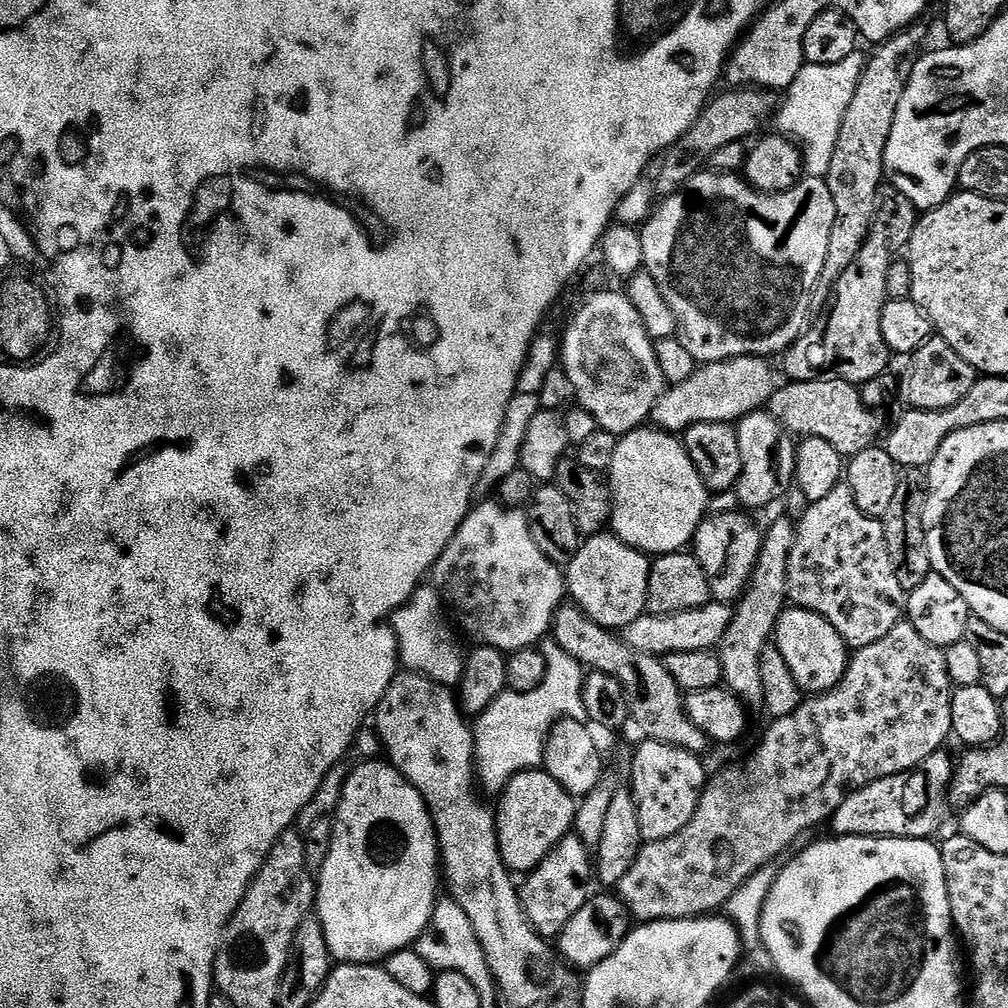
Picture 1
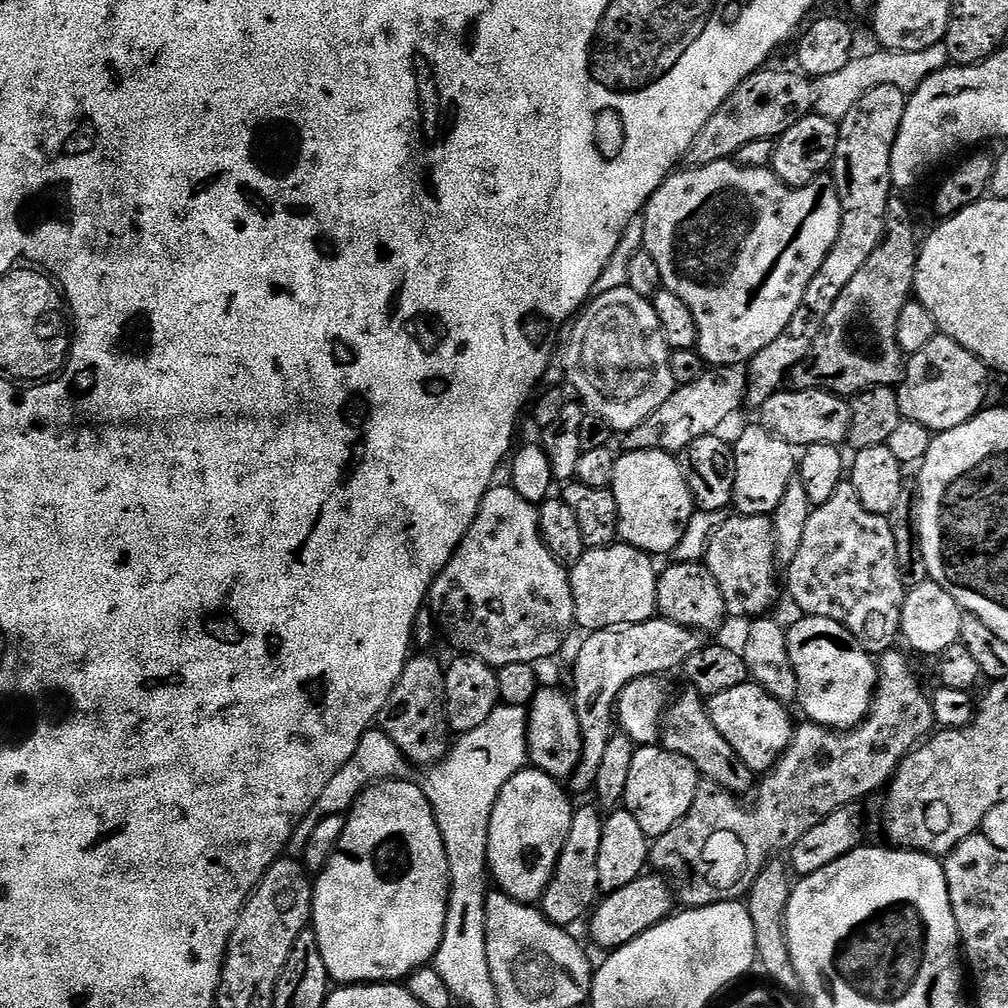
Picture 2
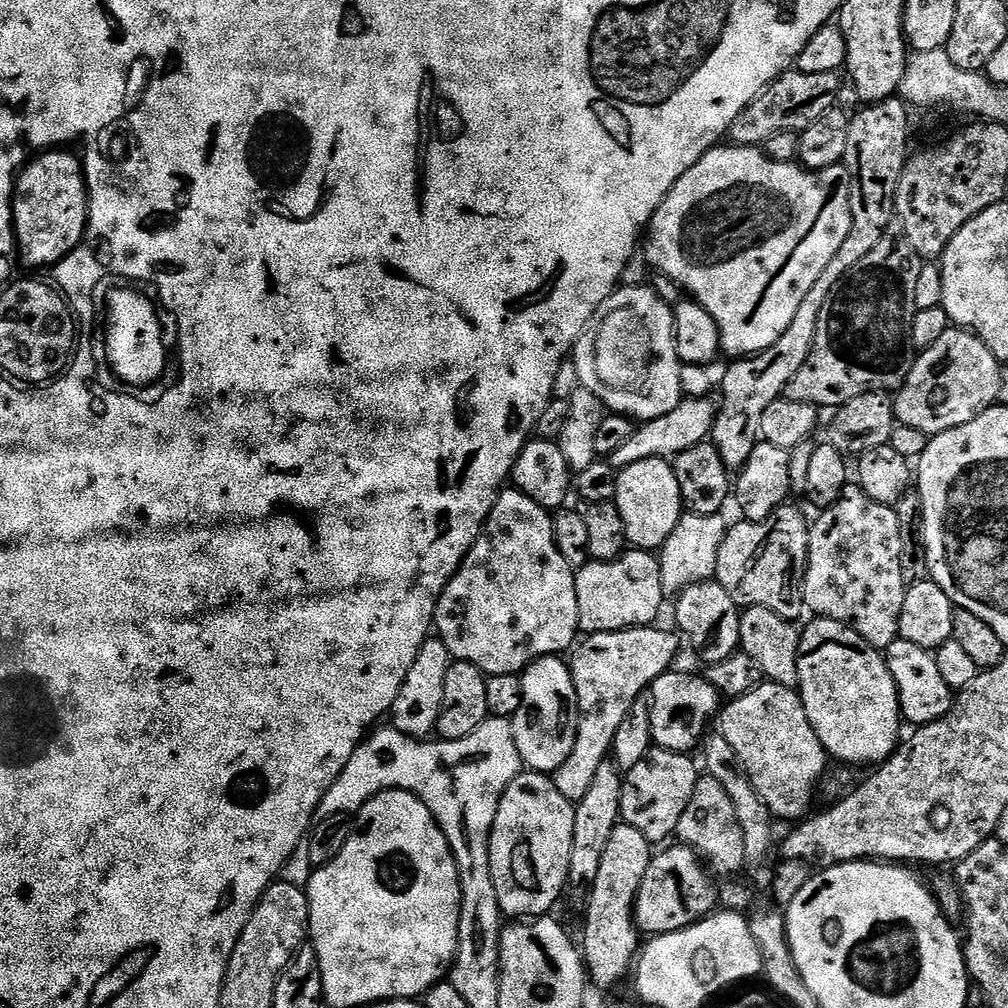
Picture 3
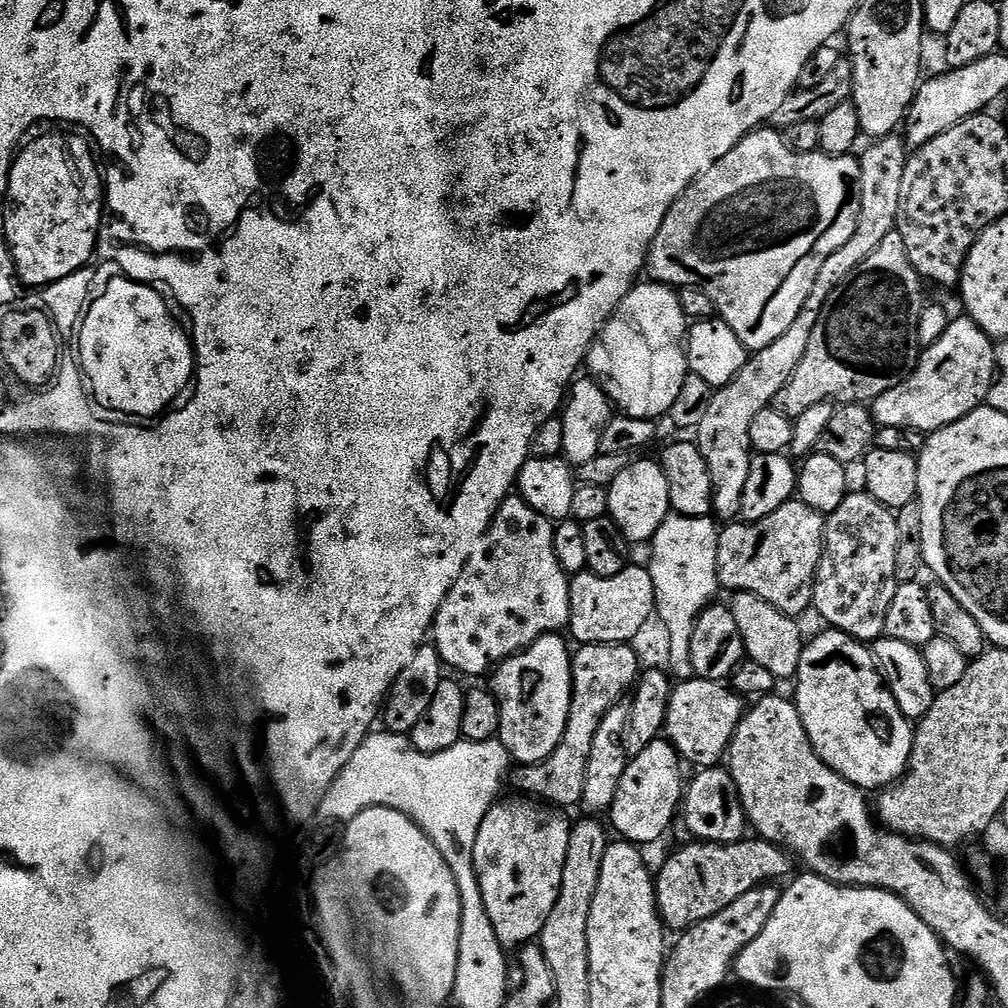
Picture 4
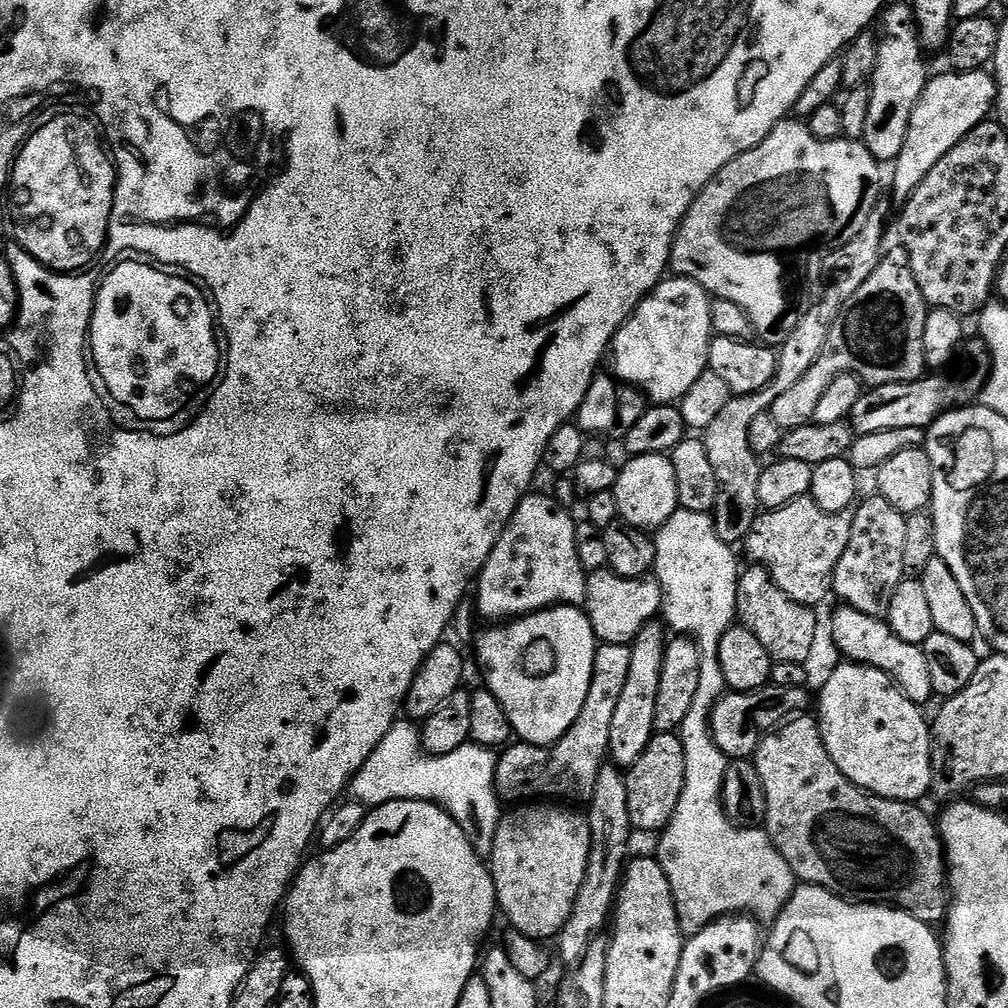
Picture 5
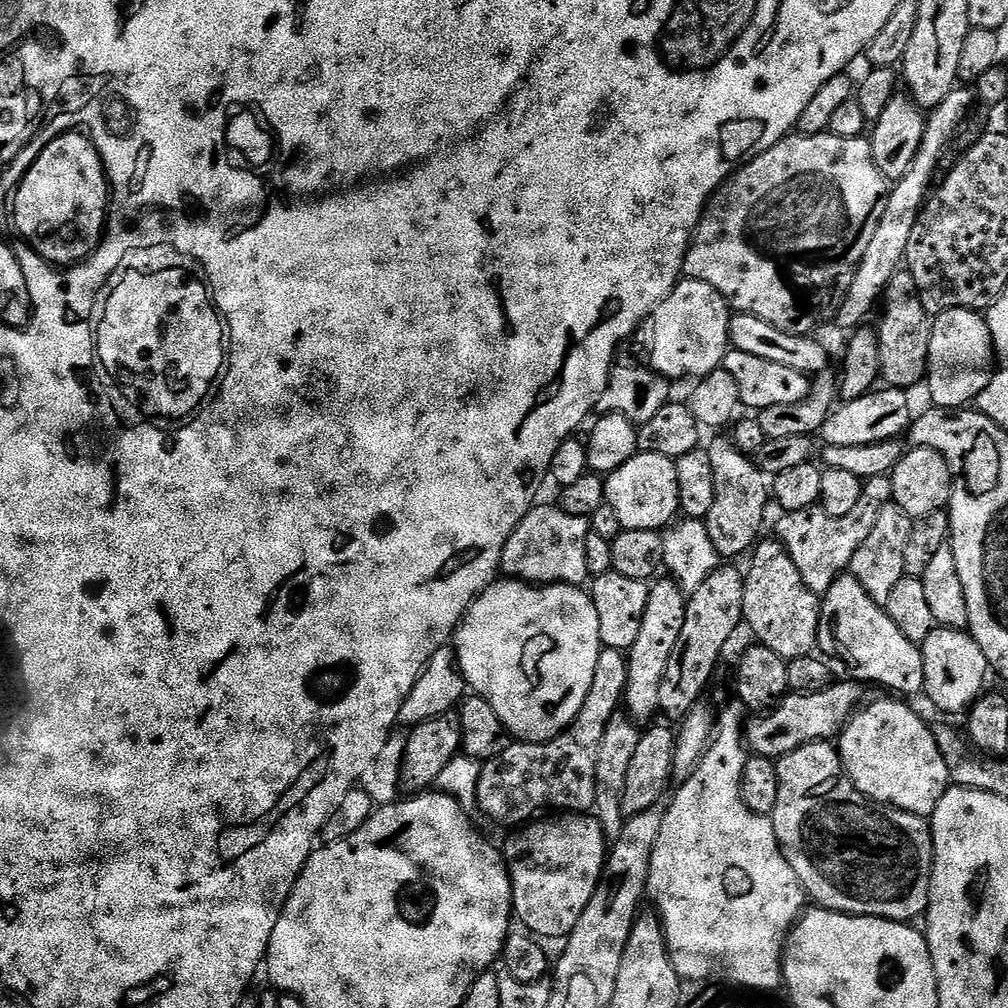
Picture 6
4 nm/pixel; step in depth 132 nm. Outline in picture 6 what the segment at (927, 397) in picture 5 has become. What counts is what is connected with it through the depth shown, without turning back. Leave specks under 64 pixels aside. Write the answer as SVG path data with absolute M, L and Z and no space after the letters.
M877 387L862 398L846 400L829 411L818 436L827 446L870 446L883 440L895 440L909 431L914 411L908 405L909 393L902 388Z

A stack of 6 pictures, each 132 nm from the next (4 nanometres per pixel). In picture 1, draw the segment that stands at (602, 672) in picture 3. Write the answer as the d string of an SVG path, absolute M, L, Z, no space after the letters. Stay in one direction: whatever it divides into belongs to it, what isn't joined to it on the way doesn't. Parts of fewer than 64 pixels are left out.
M709 602L689 612L673 616L640 616L622 629L622 639L631 648L661 658L675 652L707 652L719 645L732 621L733 609L726 604Z

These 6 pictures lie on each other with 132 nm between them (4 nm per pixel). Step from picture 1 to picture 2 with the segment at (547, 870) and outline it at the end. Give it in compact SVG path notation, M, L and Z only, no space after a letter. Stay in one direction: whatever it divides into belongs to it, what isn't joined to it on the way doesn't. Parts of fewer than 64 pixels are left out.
M577 807L573 811L570 834L556 863L552 880L546 886L542 897L542 911L551 924L568 930L573 927L571 924L578 923L584 915L585 919L593 911L601 895L598 882L598 846L602 846L603 829L604 820L599 807Z

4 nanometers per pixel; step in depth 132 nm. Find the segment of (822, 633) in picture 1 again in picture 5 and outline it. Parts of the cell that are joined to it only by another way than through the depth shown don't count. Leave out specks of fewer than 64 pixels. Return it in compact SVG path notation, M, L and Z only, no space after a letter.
M840 662L828 676L820 692L820 733L822 742L834 758L834 766L851 784L887 800L920 802L932 791L932 730L929 721L924 721L921 705L905 696L886 673L869 664Z

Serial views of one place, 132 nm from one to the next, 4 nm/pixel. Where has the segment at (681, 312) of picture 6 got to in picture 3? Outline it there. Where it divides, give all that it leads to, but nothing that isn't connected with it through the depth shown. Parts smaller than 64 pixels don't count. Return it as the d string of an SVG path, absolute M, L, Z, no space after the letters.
M650 286L639 288L617 287L606 302L589 322L588 328L574 345L570 357L576 363L576 376L579 387L590 390L604 404L609 413L626 416L636 422L662 418L662 414L670 414L684 396L680 385L680 369L682 367L676 349L676 331L674 330L673 305L662 302L658 294Z

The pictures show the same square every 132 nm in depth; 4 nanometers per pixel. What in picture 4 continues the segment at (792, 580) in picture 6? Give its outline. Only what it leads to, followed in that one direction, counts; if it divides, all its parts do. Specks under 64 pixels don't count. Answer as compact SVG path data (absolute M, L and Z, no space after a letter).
M738 592L731 598L733 600L730 600L730 607L744 639L747 659L758 666L766 666L766 670L775 674L777 681L791 681L802 662L806 643L806 636L800 633L800 628L796 625L799 623L770 602L766 602L766 598L758 598L758 594Z

